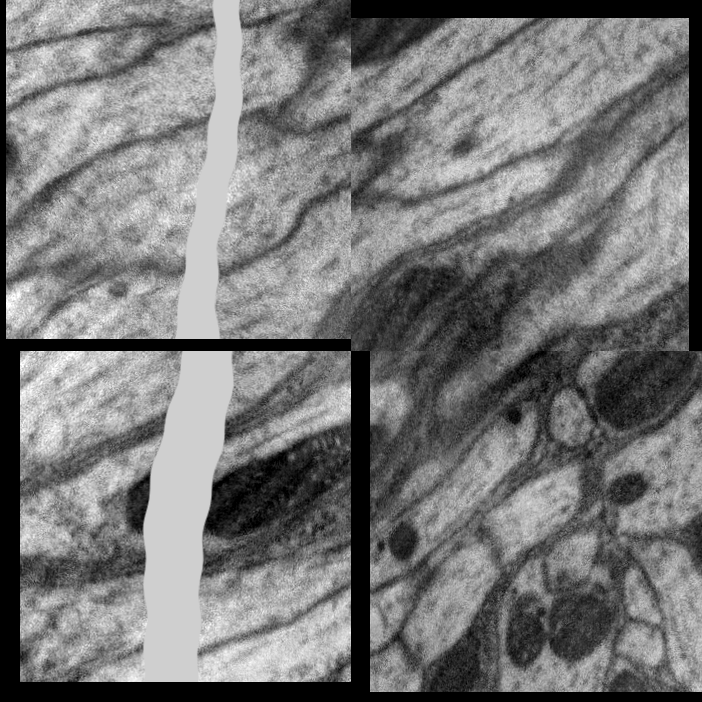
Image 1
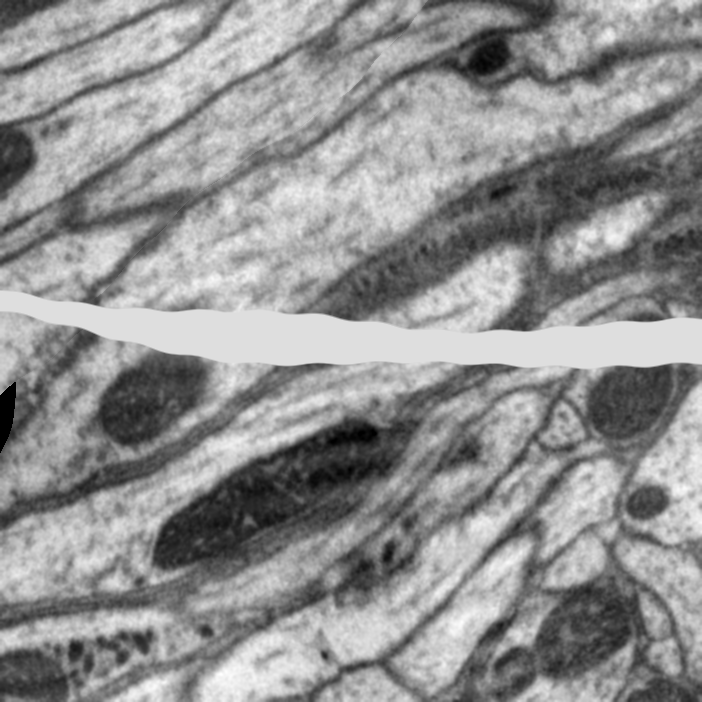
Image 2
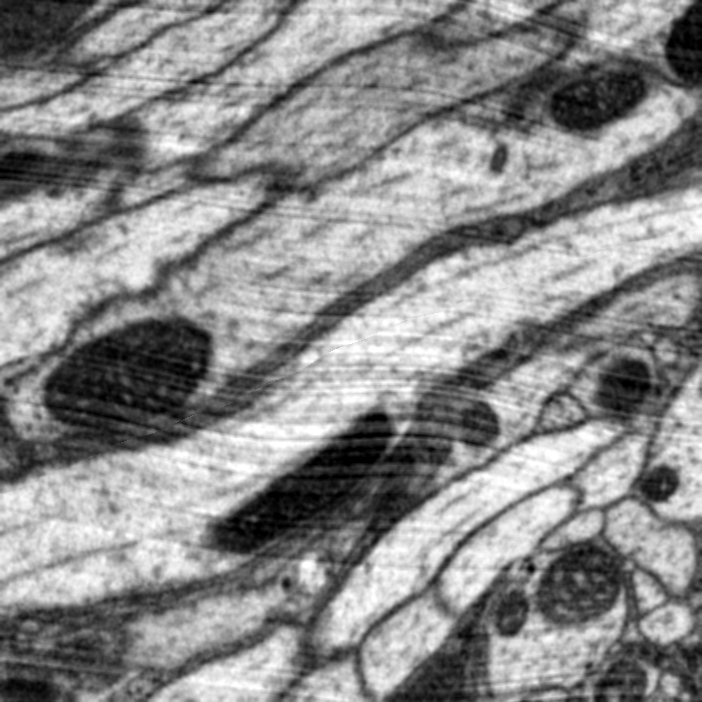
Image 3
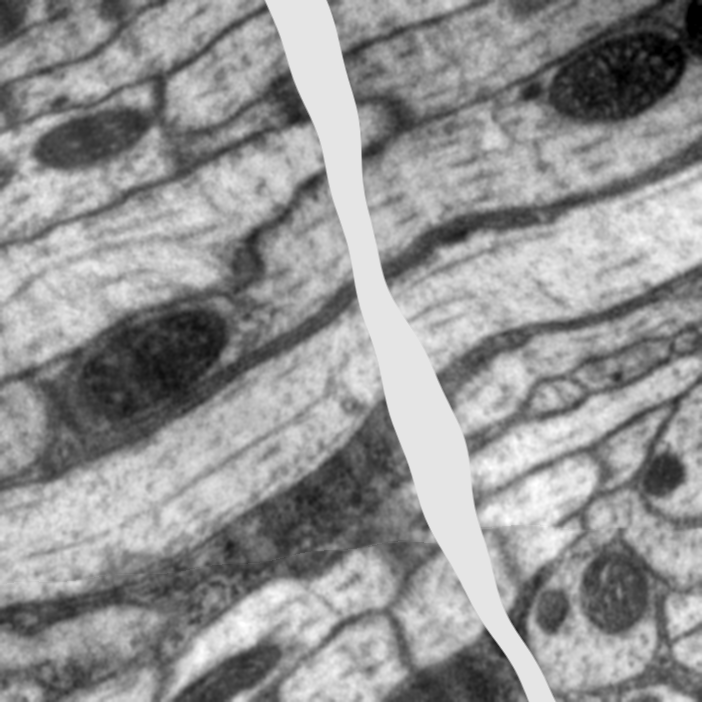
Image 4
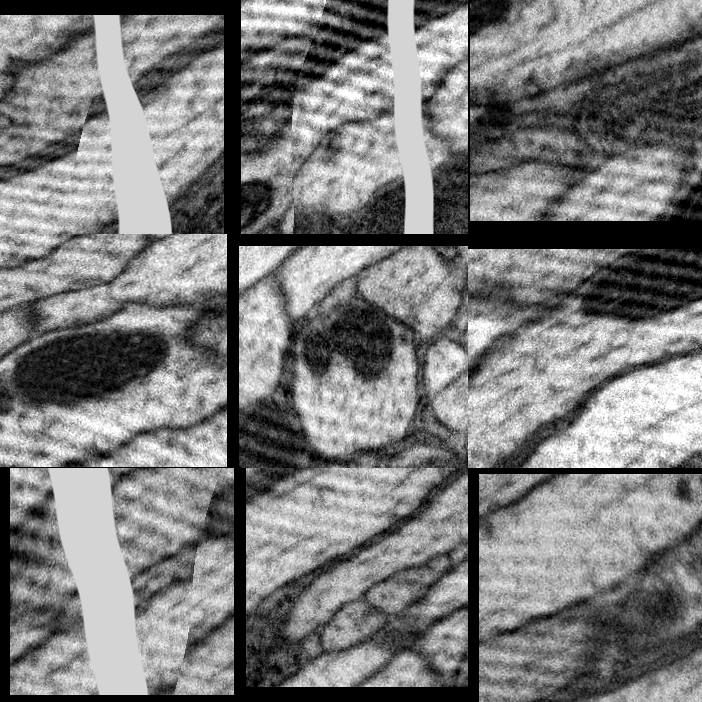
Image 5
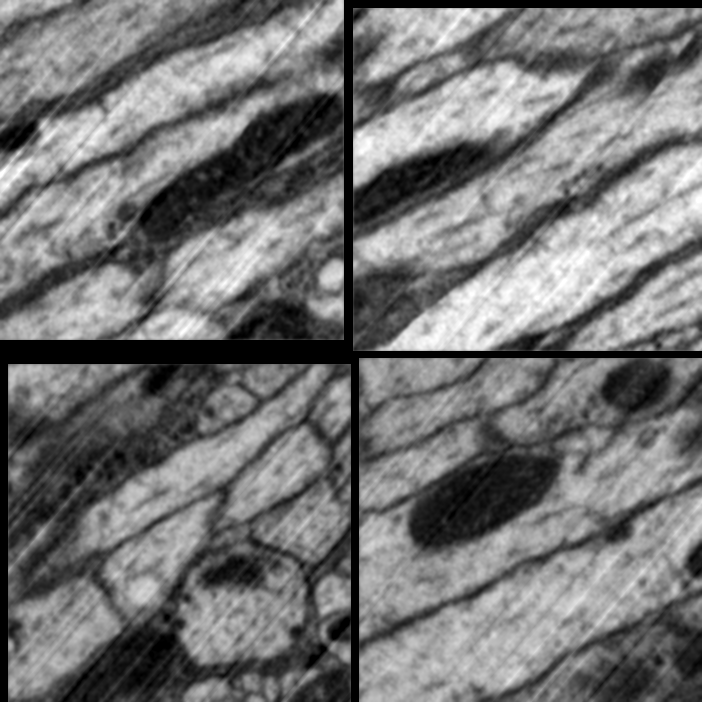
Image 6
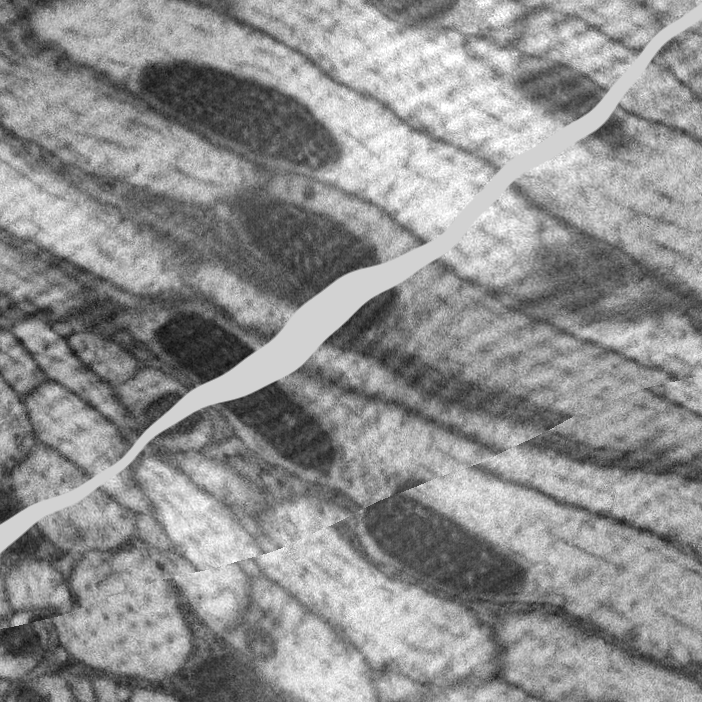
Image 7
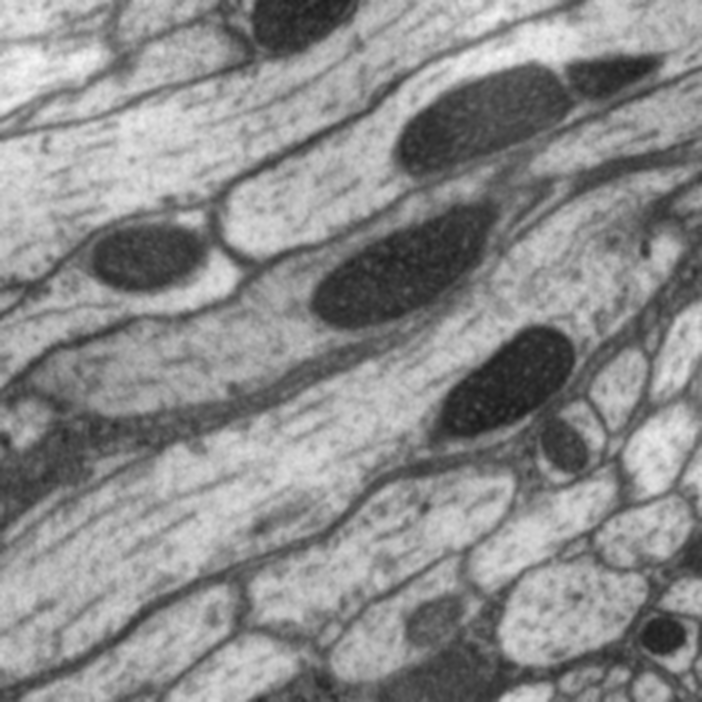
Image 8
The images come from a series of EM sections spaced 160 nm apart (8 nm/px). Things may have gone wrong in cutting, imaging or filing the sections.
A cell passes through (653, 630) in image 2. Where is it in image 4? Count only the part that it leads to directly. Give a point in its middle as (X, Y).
(681, 613)

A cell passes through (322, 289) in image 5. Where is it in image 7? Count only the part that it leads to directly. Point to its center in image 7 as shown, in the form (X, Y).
(63, 422)

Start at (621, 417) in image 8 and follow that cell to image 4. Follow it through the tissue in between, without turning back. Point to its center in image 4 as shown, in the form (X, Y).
(634, 361)

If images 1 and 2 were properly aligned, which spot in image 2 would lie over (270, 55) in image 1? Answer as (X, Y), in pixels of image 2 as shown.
(244, 34)

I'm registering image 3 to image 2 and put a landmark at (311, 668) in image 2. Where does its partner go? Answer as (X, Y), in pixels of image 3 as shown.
(330, 655)

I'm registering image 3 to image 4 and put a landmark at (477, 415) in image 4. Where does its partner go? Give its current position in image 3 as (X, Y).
(499, 432)

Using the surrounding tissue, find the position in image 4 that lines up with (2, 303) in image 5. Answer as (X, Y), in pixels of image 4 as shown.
(32, 69)

